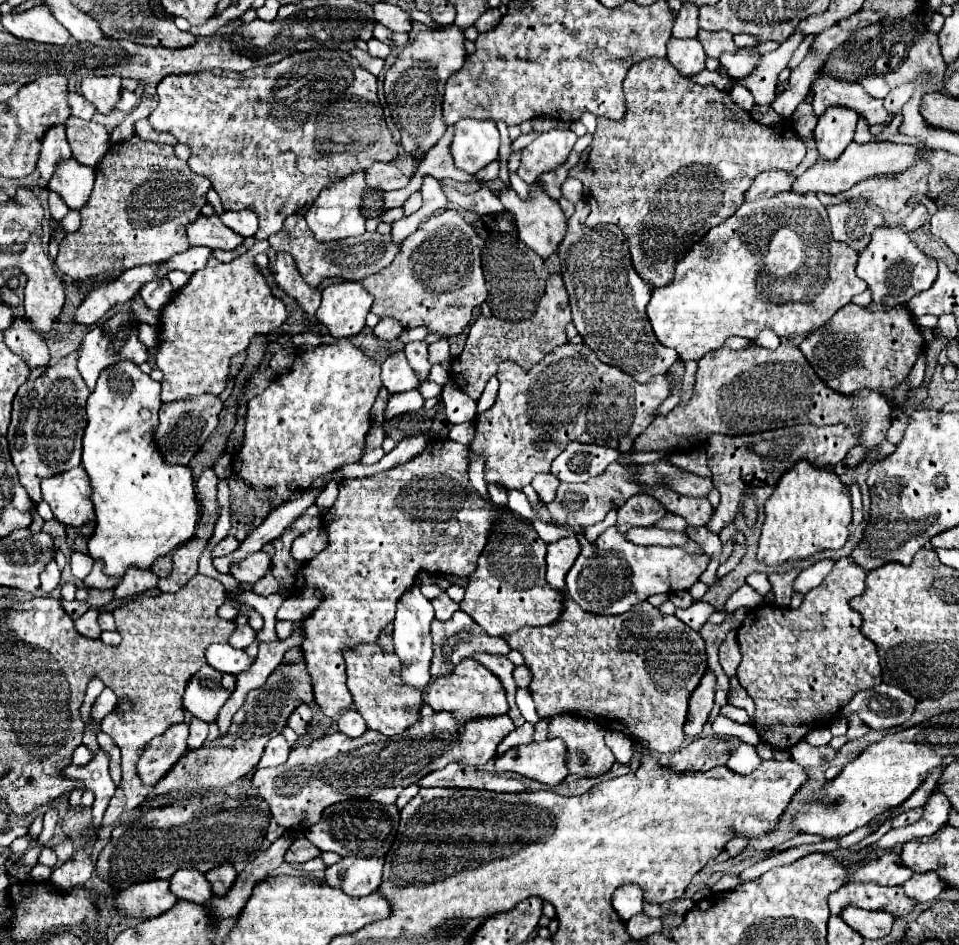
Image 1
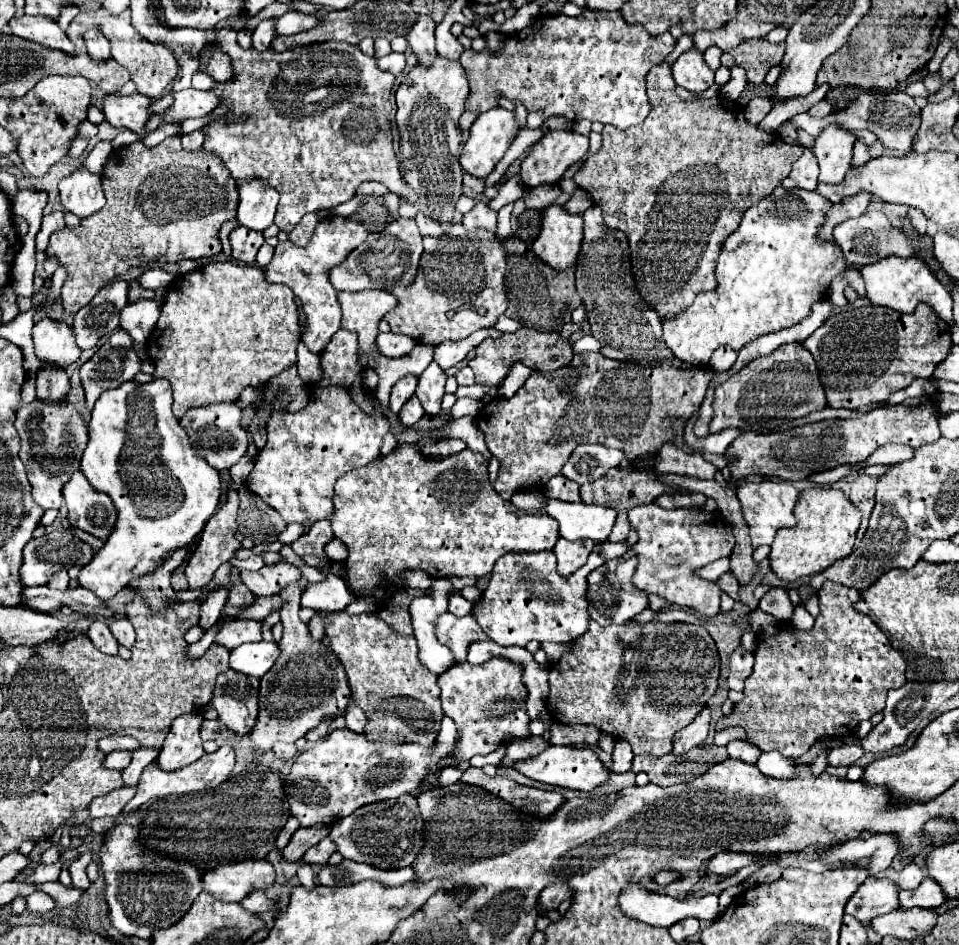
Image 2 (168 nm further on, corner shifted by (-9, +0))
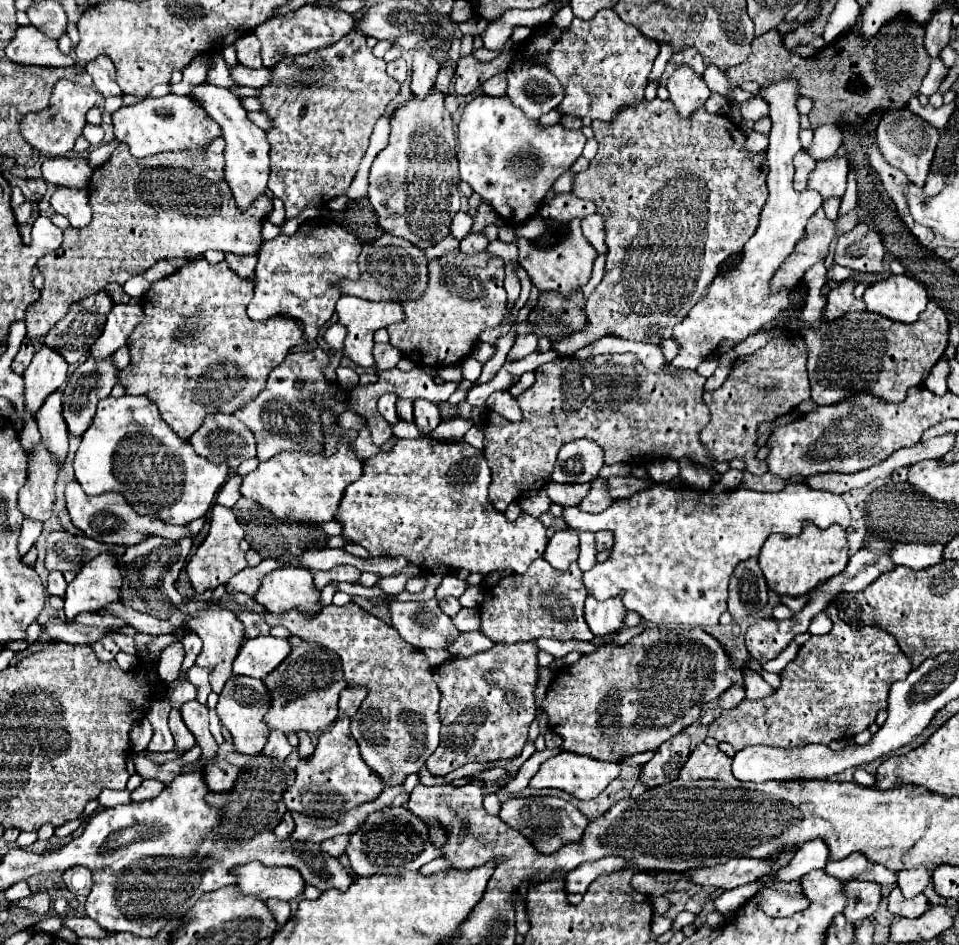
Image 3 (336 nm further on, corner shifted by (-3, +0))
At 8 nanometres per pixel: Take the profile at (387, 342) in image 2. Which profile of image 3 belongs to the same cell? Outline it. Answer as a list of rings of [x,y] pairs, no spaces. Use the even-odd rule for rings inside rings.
[[[375,344],[373,354],[375,354],[375,368],[379,372],[395,368],[397,362],[403,358],[403,354],[397,352],[395,346],[391,346],[391,344]]]

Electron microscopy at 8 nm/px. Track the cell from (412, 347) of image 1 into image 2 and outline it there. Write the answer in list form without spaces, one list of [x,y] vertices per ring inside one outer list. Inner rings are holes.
[[[431,362],[425,372],[419,376],[417,384],[417,398],[419,398],[427,414],[441,412],[441,398],[445,394],[445,372],[439,368],[437,362]]]

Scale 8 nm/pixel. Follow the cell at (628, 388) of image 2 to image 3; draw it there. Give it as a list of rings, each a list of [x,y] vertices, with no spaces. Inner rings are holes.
[[[609,354],[595,358],[575,358],[565,356],[553,362],[547,362],[535,370],[537,382],[517,398],[523,410],[523,422],[507,422],[497,412],[489,410],[489,416],[483,424],[485,430],[485,458],[491,468],[491,486],[489,486],[489,502],[497,512],[505,512],[505,508],[515,502],[523,492],[541,490],[551,476],[553,464],[557,460],[557,450],[575,440],[589,438],[599,442],[605,452],[607,464],[635,464],[645,466],[653,460],[661,458],[691,458],[699,464],[713,468],[713,458],[705,454],[705,448],[699,440],[703,426],[709,422],[709,410],[703,402],[703,386],[705,378],[693,370],[675,370],[667,366],[663,372],[649,372],[633,354]]]

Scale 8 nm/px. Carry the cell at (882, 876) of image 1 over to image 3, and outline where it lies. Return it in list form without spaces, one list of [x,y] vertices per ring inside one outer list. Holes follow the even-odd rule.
[[[925,866],[911,868],[911,870],[901,870],[897,886],[901,888],[905,898],[913,898],[927,888],[927,884],[931,882],[931,876],[933,876],[933,872],[927,870]]]

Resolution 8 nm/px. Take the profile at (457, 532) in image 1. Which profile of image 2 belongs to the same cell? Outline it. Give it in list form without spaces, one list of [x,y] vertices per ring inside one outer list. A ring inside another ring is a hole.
[[[401,446],[365,468],[343,474],[335,482],[333,506],[333,534],[349,552],[341,578],[355,598],[373,598],[377,604],[389,602],[397,590],[405,588],[405,570],[423,570],[433,578],[485,576],[503,554],[553,550],[559,538],[555,520],[545,512],[517,510],[495,492],[489,486],[487,460],[469,448],[447,458],[427,458],[415,446]]]

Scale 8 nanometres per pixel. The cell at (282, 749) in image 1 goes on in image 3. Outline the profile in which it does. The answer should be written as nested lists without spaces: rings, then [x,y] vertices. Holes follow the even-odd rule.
[[[273,730],[269,734],[269,740],[267,740],[267,746],[263,748],[263,754],[265,756],[271,756],[271,758],[277,758],[277,760],[285,760],[289,754],[291,754],[291,744],[287,742],[285,734],[281,734],[279,730]]]

